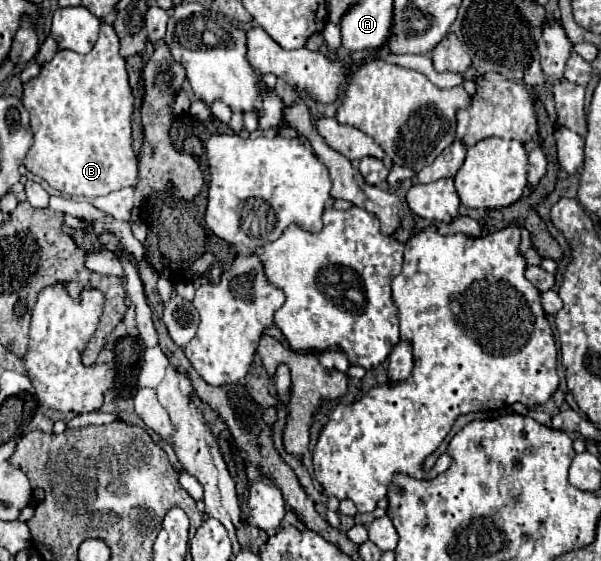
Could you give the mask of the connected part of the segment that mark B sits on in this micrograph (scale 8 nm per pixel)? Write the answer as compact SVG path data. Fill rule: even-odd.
M100 24L100 36L88 54L76 54L72 50L60 50L40 74L22 84L22 104L30 114L30 126L34 144L24 158L24 166L46 180L52 188L72 194L98 198L114 190L122 190L136 184L138 166L132 150L132 106L134 96L128 84L128 72L124 60L118 54L118 36L112 24Z

